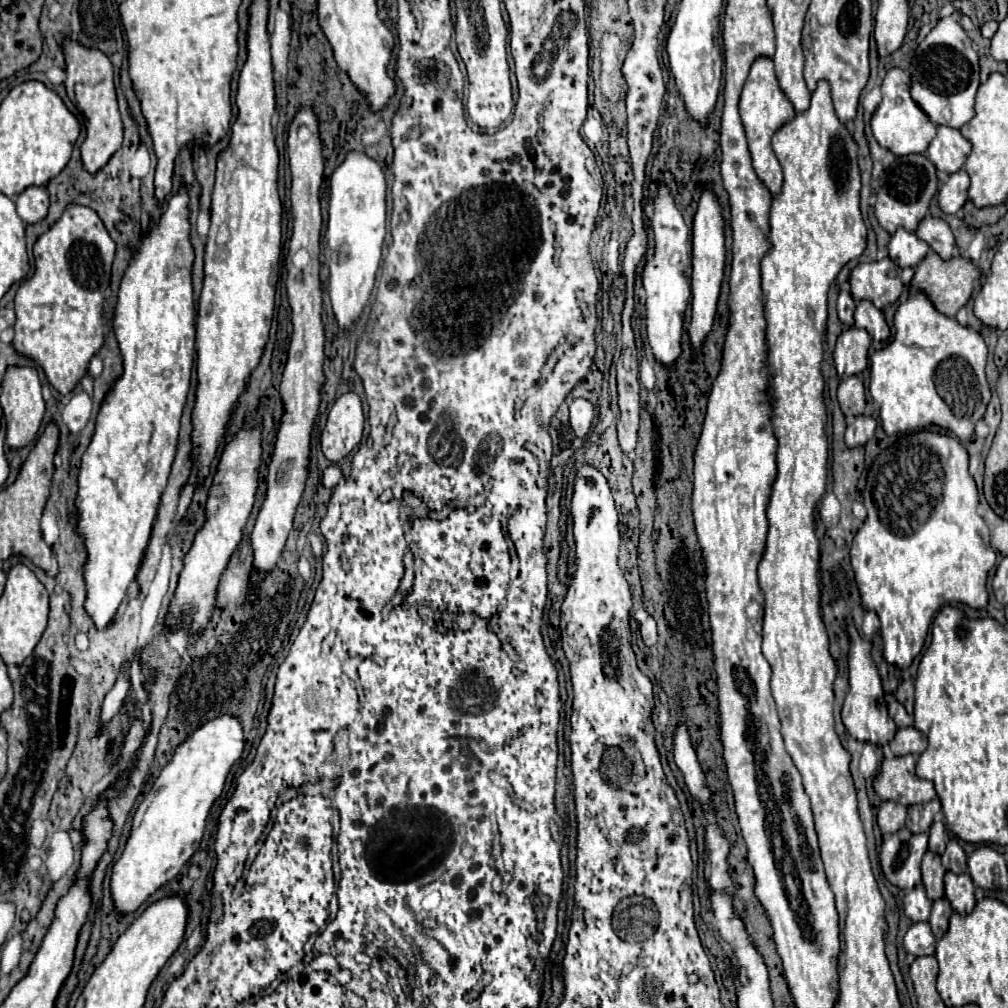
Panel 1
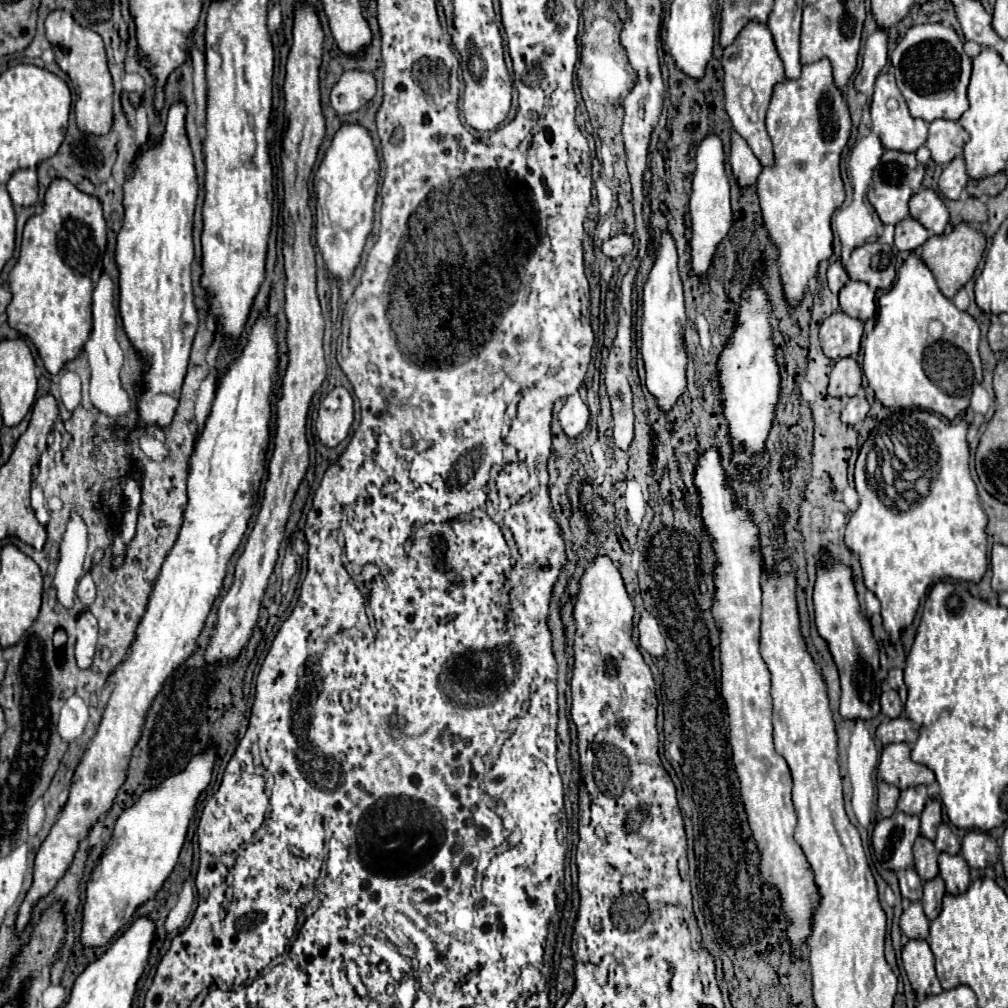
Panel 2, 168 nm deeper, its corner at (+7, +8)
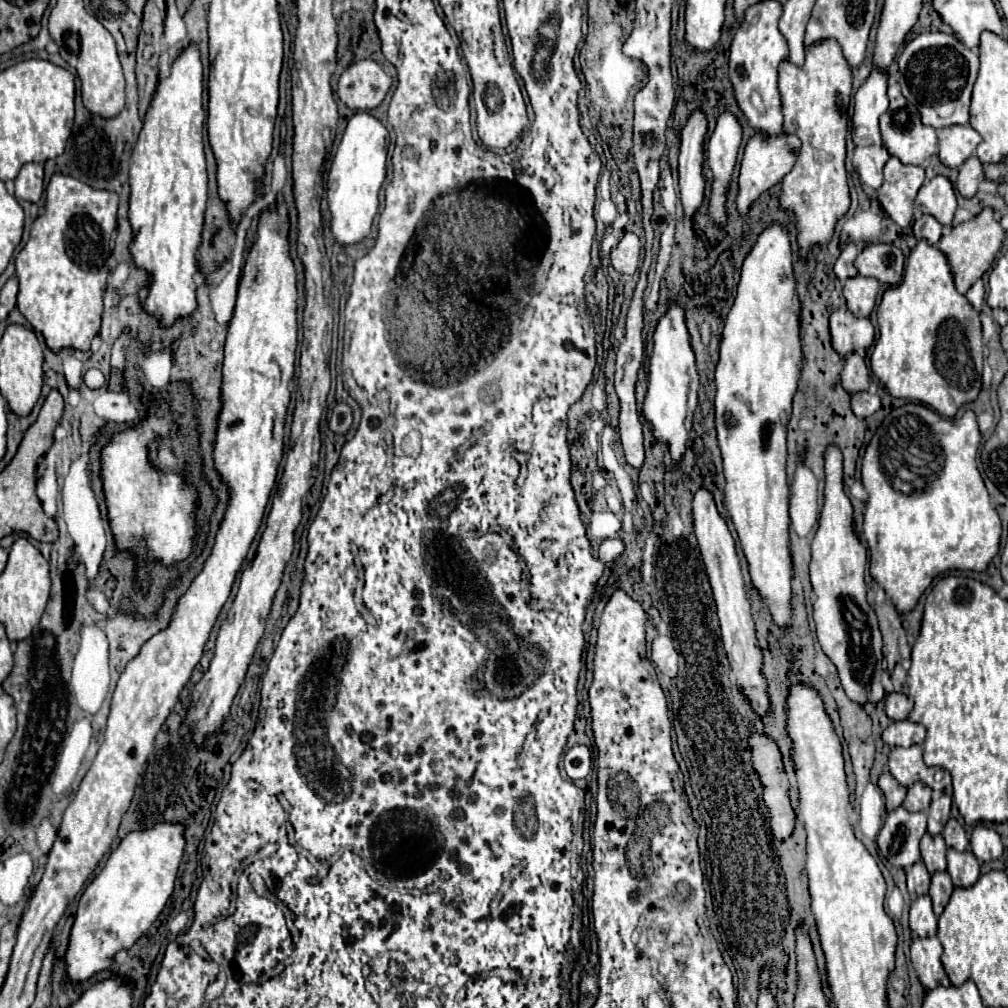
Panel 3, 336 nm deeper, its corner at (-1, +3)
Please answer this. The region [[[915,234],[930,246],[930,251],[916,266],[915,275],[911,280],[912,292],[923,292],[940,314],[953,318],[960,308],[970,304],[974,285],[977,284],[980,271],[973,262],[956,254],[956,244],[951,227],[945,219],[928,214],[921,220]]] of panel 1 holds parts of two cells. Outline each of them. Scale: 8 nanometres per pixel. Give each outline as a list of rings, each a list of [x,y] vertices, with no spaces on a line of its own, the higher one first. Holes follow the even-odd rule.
[[[928,214],[921,220],[915,234],[930,246],[930,251],[938,254],[942,260],[949,260],[956,254],[956,244],[951,227],[945,219]]]
[[[929,251],[925,258],[916,266],[915,275],[911,280],[912,292],[923,292],[940,314],[953,318],[960,308],[970,304],[974,285],[977,284],[980,271],[973,262],[955,254],[949,260],[942,260],[937,253]]]

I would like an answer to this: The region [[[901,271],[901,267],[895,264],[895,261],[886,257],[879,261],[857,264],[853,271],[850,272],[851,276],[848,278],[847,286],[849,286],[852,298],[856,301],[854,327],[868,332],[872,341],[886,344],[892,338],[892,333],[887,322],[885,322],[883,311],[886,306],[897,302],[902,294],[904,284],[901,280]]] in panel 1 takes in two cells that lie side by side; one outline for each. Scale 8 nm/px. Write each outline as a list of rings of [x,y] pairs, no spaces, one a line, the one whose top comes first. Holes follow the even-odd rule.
[[[888,257],[879,261],[857,264],[848,278],[852,298],[856,303],[869,300],[879,311],[893,305],[904,289],[901,267]]]
[[[869,300],[856,303],[854,320],[854,327],[868,332],[872,341],[886,344],[891,340],[892,333],[885,322],[883,311],[877,310]]]

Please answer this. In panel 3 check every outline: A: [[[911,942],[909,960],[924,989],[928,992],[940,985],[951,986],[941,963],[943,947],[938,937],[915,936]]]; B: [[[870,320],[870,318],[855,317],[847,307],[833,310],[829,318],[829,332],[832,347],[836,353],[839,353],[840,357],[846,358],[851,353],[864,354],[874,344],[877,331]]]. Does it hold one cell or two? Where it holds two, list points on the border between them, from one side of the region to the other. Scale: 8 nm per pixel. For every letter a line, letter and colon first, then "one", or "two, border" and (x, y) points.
A: one
B: one

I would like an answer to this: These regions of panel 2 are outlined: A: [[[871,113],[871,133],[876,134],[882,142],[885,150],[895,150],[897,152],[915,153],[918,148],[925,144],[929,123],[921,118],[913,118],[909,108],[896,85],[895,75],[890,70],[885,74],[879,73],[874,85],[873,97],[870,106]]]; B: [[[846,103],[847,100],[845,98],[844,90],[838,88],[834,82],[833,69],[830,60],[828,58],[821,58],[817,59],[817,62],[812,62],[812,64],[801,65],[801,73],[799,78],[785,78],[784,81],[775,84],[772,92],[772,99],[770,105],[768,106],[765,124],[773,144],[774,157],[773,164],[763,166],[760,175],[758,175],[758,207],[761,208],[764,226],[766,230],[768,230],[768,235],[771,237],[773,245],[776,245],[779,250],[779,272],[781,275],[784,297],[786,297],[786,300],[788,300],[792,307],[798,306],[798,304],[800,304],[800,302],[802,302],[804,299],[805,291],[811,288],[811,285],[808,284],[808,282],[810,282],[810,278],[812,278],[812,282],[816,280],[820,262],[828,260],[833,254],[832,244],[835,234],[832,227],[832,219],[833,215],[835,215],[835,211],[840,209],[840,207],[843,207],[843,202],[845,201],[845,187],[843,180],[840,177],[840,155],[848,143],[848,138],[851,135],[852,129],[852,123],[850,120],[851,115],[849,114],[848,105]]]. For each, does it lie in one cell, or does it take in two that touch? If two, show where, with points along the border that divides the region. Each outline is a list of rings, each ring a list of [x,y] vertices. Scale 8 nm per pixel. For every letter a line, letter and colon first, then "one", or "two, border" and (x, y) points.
A: one
B: one

